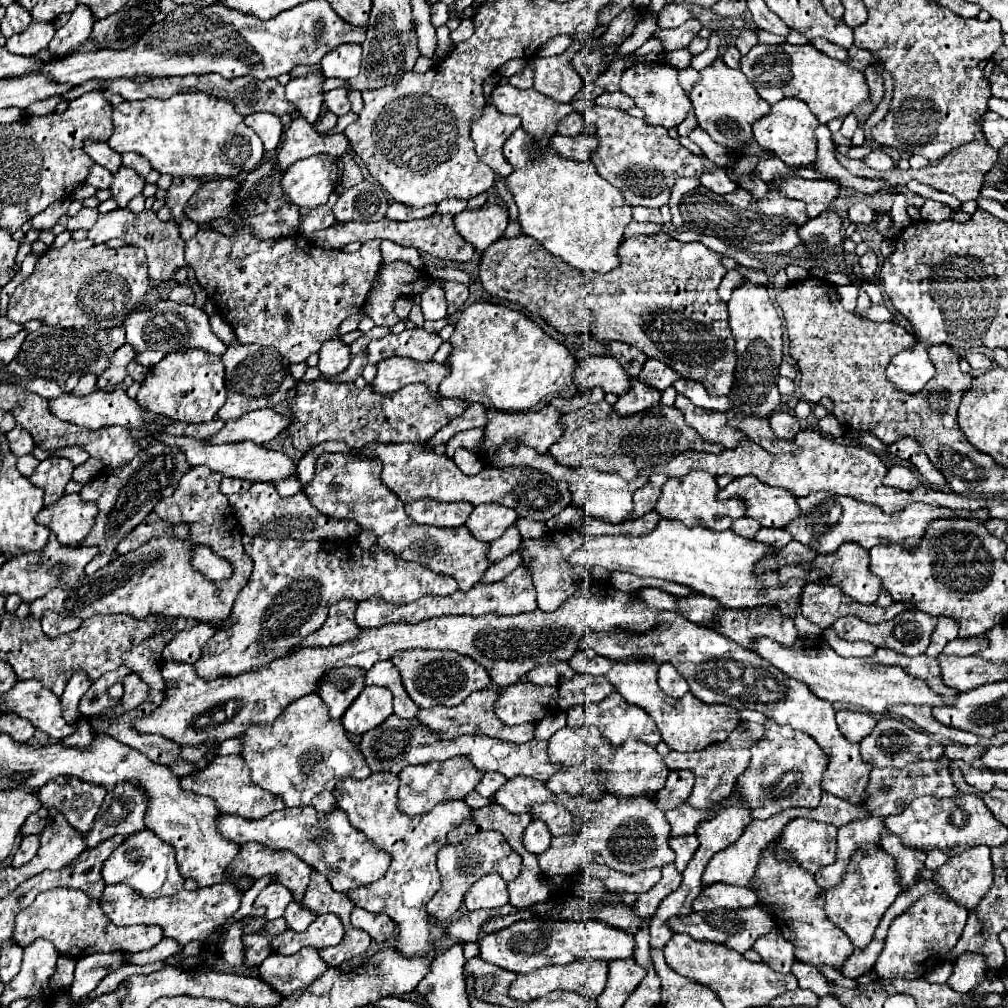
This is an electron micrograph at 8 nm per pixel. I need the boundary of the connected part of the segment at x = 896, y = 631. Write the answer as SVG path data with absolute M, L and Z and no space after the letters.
M907 608L905 612L901 612L899 616L895 616L889 622L883 622L883 624L867 624L863 620L857 620L855 616L845 616L833 624L833 630L839 638L843 638L847 642L865 640L865 642L875 644L877 648L891 648L903 656L919 656L927 650L931 632L935 630L935 620L937 620L935 616L919 612L917 608Z

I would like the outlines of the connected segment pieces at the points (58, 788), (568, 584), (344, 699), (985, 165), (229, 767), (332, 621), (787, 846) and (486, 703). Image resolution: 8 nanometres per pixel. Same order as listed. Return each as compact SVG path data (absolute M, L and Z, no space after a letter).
M59 776L57 780L39 788L39 800L43 806L55 806L79 832L89 832L93 828L105 794L107 790L99 788L99 784L87 784L71 776Z
M549 530L543 538L537 540L523 538L519 552L523 558L523 566L529 568L529 572L532 573L533 584L537 588L537 604L543 612L555 612L569 596L575 594L577 584L591 572L591 568L571 568L571 564L567 564L567 556L571 556L571 552L575 552L575 548L579 548L585 538L589 536L577 530Z
M343 666L331 670L319 682L317 694L329 706L331 718L341 718L363 688L365 688L365 672L359 668Z
M983 136L977 138L977 140L973 140L971 144L963 144L963 148L955 148L955 152L949 152L943 160L939 160L939 162L935 162L935 164L921 169L910 168L904 171L897 168L885 172L878 172L871 170L869 166L865 166L863 160L851 160L851 158L839 154L837 150L835 150L835 156L837 156L837 160L839 160L851 174L857 174L857 176L863 176L863 178L887 180L893 185L906 185L910 180L919 180L919 182L923 182L923 184L933 186L935 190L941 190L941 192L947 192L947 194L957 196L957 198L963 200L963 202L967 202L967 200L977 200L977 198L979 198L979 192L981 192L981 188L985 186L985 174L987 174L987 172L997 164L997 160L999 160L999 152L997 152L995 148L991 148Z
M239 754L215 758L207 768L203 768L203 772L197 776L197 780L193 776L183 776L181 784L185 790L193 790L197 794L213 798L217 802L217 808L221 814L235 814L235 816L241 816L247 820L259 820L275 810L285 808L285 804L283 804L283 800L279 800L279 796L265 792L251 782L249 768L245 766L245 762Z
M339 600L329 608L329 618L325 624L303 640L303 646L337 646L349 640L355 640L359 634L359 626L353 620L357 602Z
M795 818L783 828L777 848L783 850L787 860L797 862L801 868L815 874L819 868L835 862L837 828L815 820Z
M487 688L487 690L477 690L473 692L463 704L447 708L447 706L435 706L435 708L427 708L427 710L419 710L417 720L429 728L431 732L435 732L439 738L443 740L455 740L459 736L465 734L485 734L485 736L493 736L493 738L503 738L509 742L527 742L533 740L533 730L535 724L521 724L521 726L505 726L493 712L495 708L495 700L497 700L497 692Z

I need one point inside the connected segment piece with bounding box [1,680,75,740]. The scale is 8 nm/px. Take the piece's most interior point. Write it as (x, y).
(29, 699)

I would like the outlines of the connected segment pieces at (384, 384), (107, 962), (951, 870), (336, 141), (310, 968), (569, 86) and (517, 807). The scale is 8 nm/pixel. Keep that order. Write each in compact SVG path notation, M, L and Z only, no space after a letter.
M385 358L377 364L377 376L371 382L373 392L377 394L393 394L399 388L421 382L431 388L431 394L439 396L437 384L449 374L445 364L435 362L415 362L411 358Z
M119 952L93 954L77 960L75 980L73 980L73 986L69 988L71 1002L77 1004L85 1000L97 988L97 984L119 966L123 966L123 956L119 956Z
M987 846L967 848L963 854L949 858L941 868L937 868L933 874L933 882L939 888L943 888L949 898L953 898L955 902L959 902L971 910L971 908L975 908L975 904L979 904L979 900L991 888L991 884L993 884L993 872L991 870L993 870L993 866L991 866L991 856L989 856Z
M295 118L291 126L285 130L283 146L277 156L279 168L287 170L301 158L309 158L315 154L329 154L333 158L341 157L349 148L349 141L343 133L335 136L321 136L307 120Z
M301 948L297 954L283 956L273 952L259 966L263 982L273 986L281 996L291 996L297 990L305 990L317 976L327 970L315 948Z
M569 46L559 56L533 58L531 64L535 68L535 90L557 102L571 102L573 96L583 88L581 76L571 66L573 54L575 48Z
M517 776L517 778L507 780L507 784L499 788L499 792L495 794L495 800L505 810L513 814L522 814L528 813L533 804L555 800L555 796L545 788L543 782Z

